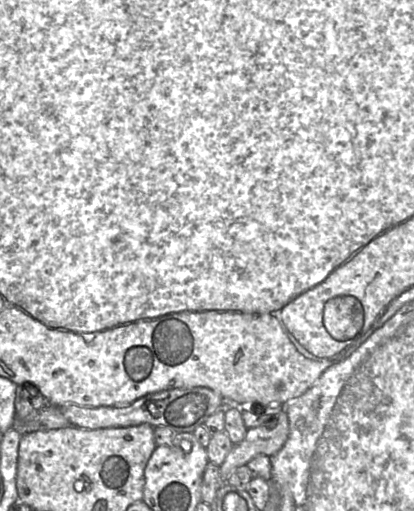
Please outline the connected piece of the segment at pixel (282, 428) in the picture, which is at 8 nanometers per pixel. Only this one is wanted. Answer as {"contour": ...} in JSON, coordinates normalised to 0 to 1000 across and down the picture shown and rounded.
{"contour":[[[681,800],[669,820],[645,832],[601,838],[589,859],[563,873],[531,916],[536,945],[546,945],[556,928],[577,912],[594,910],[618,892],[655,894],[688,869],[698,851],[693,808]]]}

